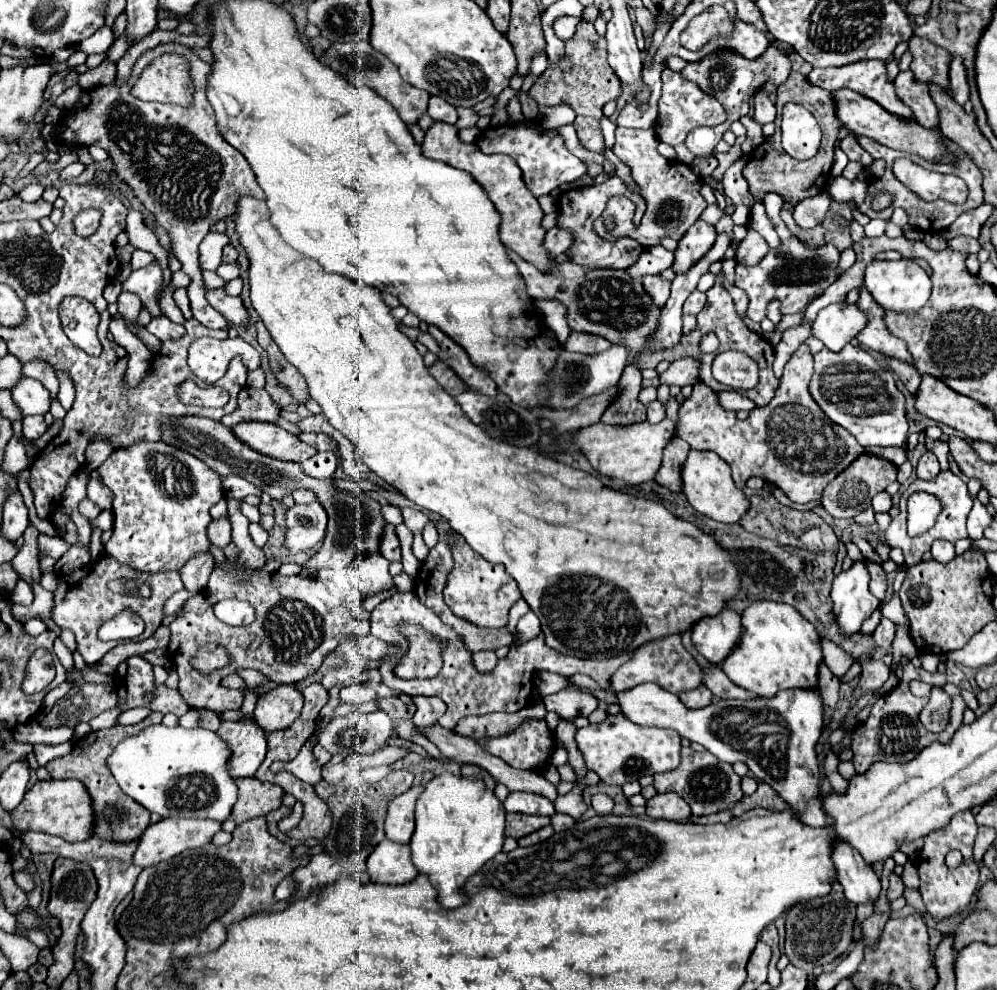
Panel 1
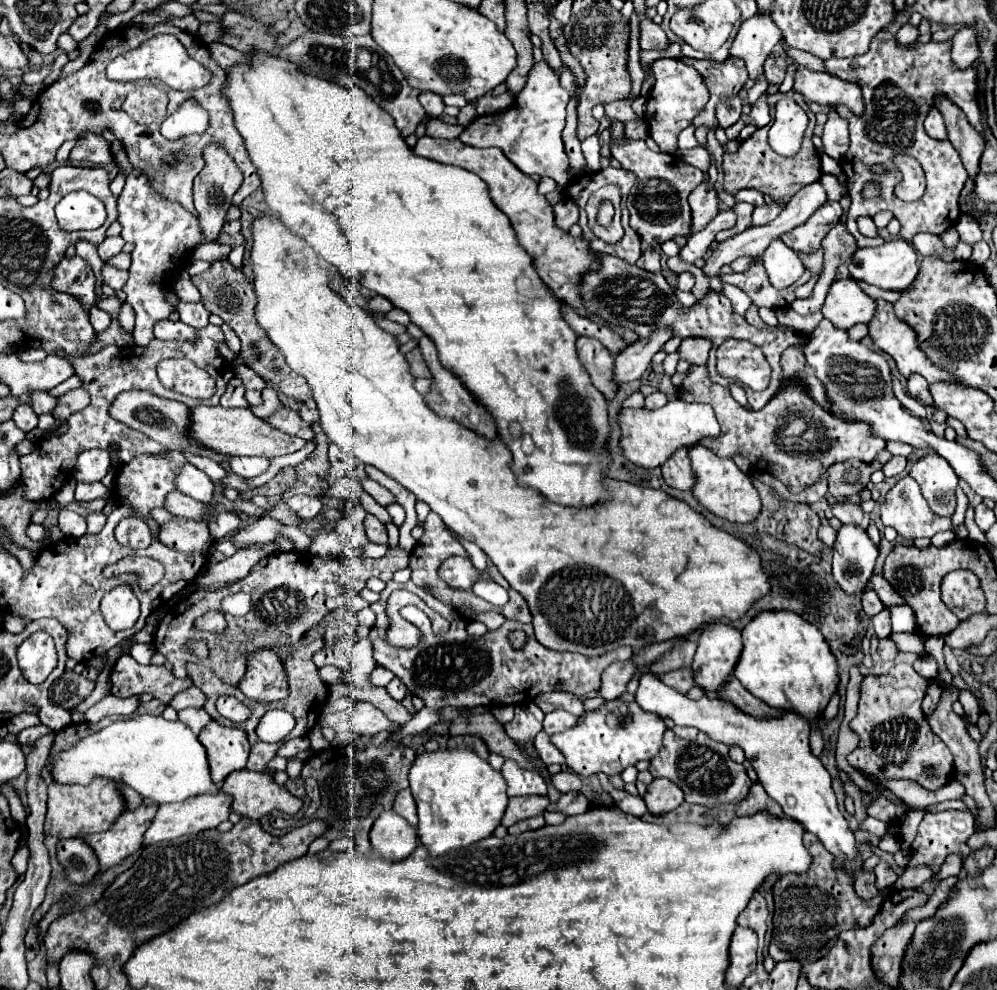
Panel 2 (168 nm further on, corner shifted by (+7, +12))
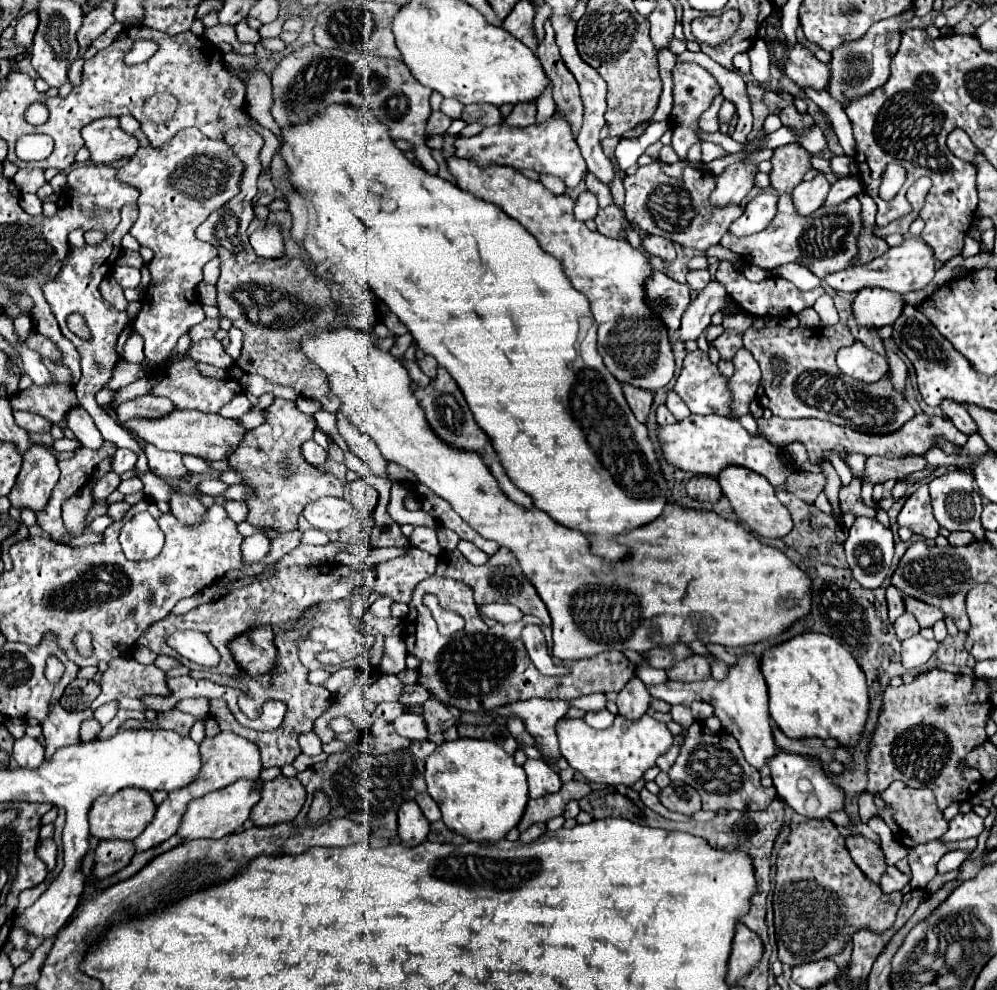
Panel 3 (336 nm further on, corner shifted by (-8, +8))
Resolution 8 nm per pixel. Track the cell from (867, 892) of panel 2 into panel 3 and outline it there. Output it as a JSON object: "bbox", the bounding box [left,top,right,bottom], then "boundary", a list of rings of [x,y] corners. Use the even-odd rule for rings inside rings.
{"bbox":[847,836,887,884],"boundary":[[[849,836],[847,838],[847,850],[853,856],[853,862],[863,870],[863,874],[873,882],[879,884],[881,876],[887,868],[885,864],[885,856],[879,844],[863,838],[863,836]]]}

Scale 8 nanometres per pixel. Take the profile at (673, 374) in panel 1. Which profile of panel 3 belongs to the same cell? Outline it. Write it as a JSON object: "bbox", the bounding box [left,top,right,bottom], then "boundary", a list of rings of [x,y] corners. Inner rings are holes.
{"bbox":[711,330,743,362],"boundary":[[[725,330],[721,336],[717,336],[713,342],[711,342],[713,348],[717,348],[721,360],[725,362],[731,362],[735,352],[743,346],[741,342],[741,332],[735,332],[735,330]]]}

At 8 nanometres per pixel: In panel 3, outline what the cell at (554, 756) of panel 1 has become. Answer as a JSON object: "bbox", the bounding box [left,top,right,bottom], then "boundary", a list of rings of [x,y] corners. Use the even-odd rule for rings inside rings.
{"bbox":[583,710,615,728],"boundary":[[[609,710],[587,712],[587,714],[583,716],[583,720],[585,720],[589,726],[593,726],[593,728],[607,728],[607,726],[613,724],[613,718],[615,718],[615,716],[613,716]]]}

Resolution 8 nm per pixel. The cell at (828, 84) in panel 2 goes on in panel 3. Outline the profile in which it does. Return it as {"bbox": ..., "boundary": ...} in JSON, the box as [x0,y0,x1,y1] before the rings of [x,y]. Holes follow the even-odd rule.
{"bbox":[775,44,829,90],"boundary":[[[795,44],[789,54],[785,54],[785,46],[775,46],[777,62],[785,66],[785,74],[799,86],[799,88],[815,88],[827,90],[829,88],[829,68],[819,62],[807,48]]]}

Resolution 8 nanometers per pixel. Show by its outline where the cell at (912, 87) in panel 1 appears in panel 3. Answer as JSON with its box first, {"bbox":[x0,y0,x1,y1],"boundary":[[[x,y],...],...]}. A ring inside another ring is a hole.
{"bbox":[947,128,977,164],"boundary":[[[961,128],[951,130],[949,136],[947,136],[947,146],[949,146],[949,150],[951,150],[957,158],[973,164],[973,158],[975,158],[977,148],[975,148],[975,144],[971,142],[971,138],[967,136],[967,132],[963,132]]]}

